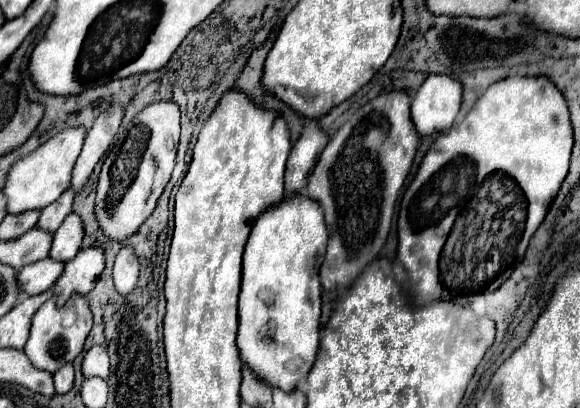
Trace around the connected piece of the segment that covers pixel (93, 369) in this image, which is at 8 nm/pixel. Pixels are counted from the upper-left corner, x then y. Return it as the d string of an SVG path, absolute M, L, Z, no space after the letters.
M92 346L84 354L84 362L82 362L82 374L84 376L106 378L108 368L110 368L110 362L108 362L108 352L104 346Z

